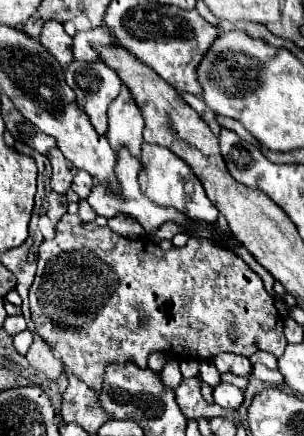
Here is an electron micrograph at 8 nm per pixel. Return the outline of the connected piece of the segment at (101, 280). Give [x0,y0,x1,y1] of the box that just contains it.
[30,214,286,390]

